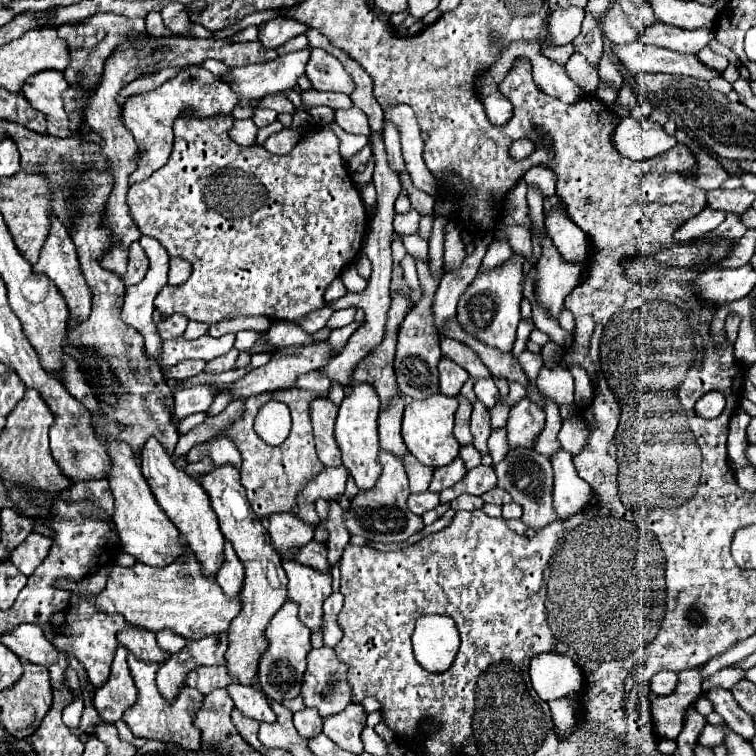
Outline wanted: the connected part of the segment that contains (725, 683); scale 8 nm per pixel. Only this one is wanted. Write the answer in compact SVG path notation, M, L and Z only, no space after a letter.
M729 666L729 668L723 668L719 672L715 672L711 678L707 678L703 682L703 692L707 692L707 688L713 688L713 686L721 686L721 688L731 688L733 684L737 684L739 680L745 678L745 670L741 668L735 668L735 666Z

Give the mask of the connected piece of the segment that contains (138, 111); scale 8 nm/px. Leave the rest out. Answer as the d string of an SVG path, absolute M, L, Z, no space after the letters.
M195 64L181 68L181 72L175 78L167 80L165 84L161 84L151 92L129 96L127 102L123 104L125 124L135 136L135 142L147 148L147 152L143 152L143 160L139 160L137 170L129 176L129 184L147 180L157 168L161 168L169 160L169 154L173 150L173 122L179 116L189 114L193 118L203 120L211 116L231 114L233 108L235 108L235 94L231 92L231 88L227 88L227 82L221 82L209 70Z

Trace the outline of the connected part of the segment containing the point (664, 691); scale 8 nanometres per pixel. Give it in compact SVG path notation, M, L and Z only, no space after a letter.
M659 672L651 680L651 690L659 696L667 696L667 694L673 692L675 684L677 684L677 674L675 672Z

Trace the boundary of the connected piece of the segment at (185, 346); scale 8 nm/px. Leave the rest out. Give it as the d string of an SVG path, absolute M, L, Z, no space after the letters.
M203 334L203 338L195 340L177 336L163 344L163 362L165 366L175 366L183 360L213 360L215 356L229 352L233 348L233 342L235 334L225 334L219 338Z

